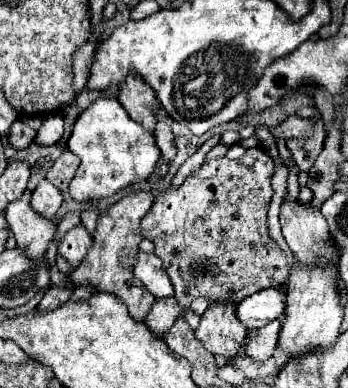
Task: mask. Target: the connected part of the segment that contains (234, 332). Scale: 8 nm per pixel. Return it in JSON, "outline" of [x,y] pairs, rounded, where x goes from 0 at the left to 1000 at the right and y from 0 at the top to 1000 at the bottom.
{"outline":[[[609,784],[557,851],[563,871],[615,918],[672,923],[713,861],[701,835],[678,825],[678,784]]]}

